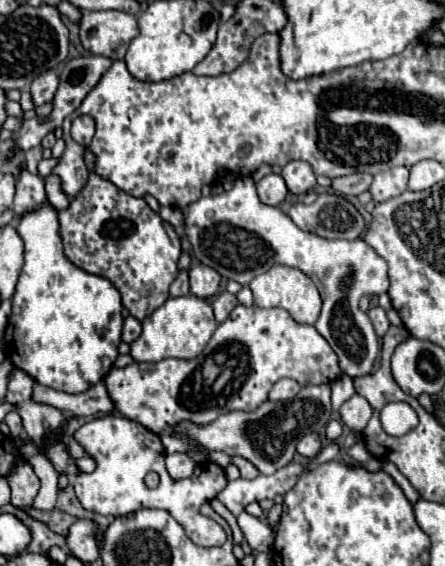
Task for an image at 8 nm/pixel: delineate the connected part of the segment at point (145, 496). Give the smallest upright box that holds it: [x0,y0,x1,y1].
[73,415,227,547]

